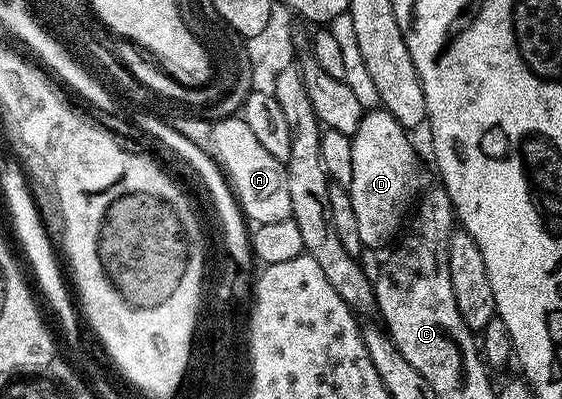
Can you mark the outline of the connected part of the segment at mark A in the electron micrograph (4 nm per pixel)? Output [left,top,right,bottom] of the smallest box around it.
[210,116,291,223]

